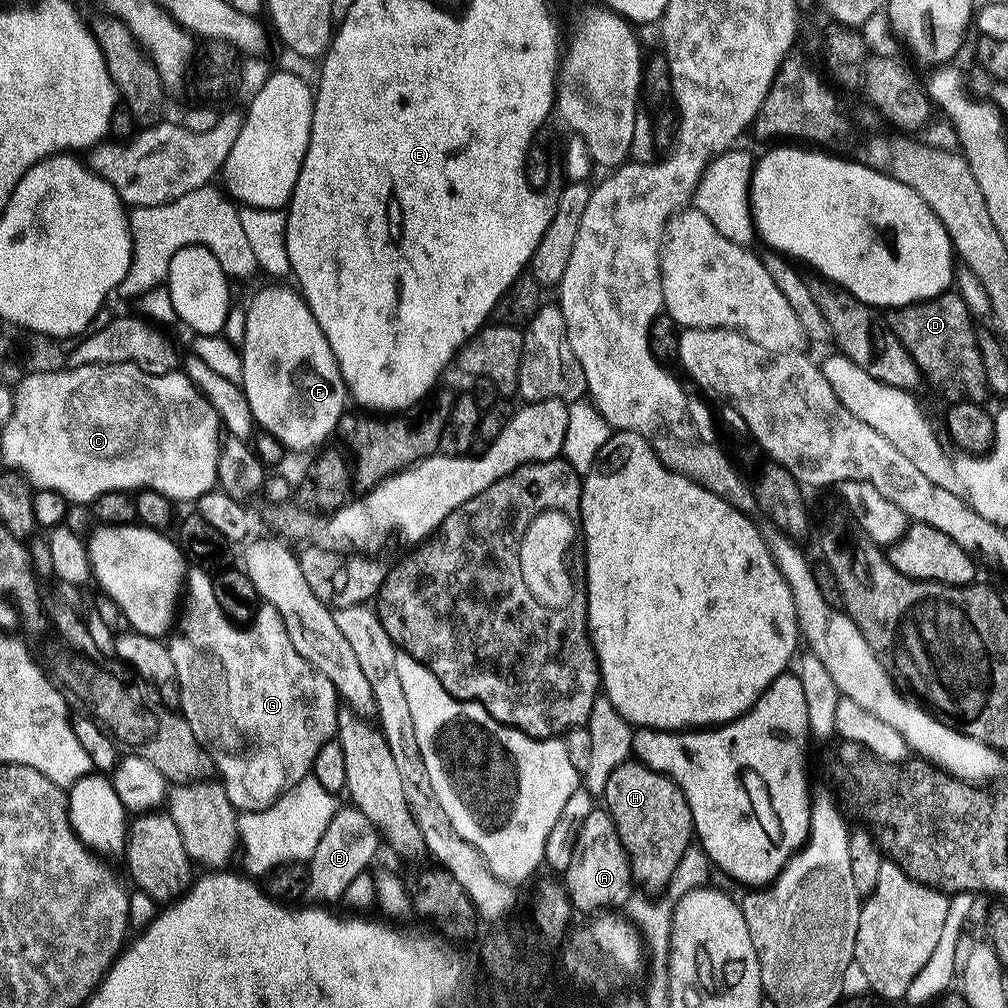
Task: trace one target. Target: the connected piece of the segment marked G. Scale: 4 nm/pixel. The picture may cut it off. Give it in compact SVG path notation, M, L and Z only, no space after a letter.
M199 566L189 567L178 623L166 643L176 671L179 711L203 744L215 771L220 771L226 798L237 813L266 810L311 773L318 750L336 735L338 695L330 678L307 664L294 650L274 606L261 603L250 623L241 626L224 613L218 598L214 598L212 576Z

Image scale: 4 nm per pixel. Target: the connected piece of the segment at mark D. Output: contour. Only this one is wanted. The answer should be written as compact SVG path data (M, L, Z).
M955 290L941 292L929 300L906 304L887 313L888 328L906 346L906 350L920 367L920 375L945 396L945 401L961 404L968 400L979 404L989 395L984 380L982 358L976 341L977 329L972 328L974 317Z

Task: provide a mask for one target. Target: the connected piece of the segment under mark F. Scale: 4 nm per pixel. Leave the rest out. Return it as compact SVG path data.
M264 288L246 308L244 357L244 397L252 411L252 419L265 433L283 444L289 453L319 449L324 439L335 433L340 417L345 415L346 389L338 362L326 342L326 334L318 326L310 306L299 291L288 288Z

